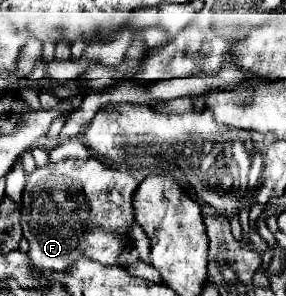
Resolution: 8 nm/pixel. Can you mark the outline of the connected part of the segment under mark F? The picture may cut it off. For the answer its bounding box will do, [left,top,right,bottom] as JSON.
[22,157,140,271]

